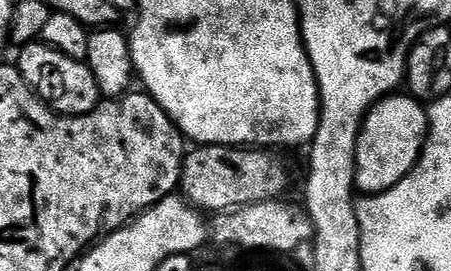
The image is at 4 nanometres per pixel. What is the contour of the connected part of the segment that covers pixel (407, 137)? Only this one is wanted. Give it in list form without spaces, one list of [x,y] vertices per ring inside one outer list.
[[[391,93],[384,99],[378,100],[366,118],[362,121],[362,127],[358,131],[358,144],[354,154],[354,186],[362,195],[379,195],[407,175],[418,163],[422,155],[422,146],[426,144],[428,130],[428,111],[419,100],[409,93]]]

